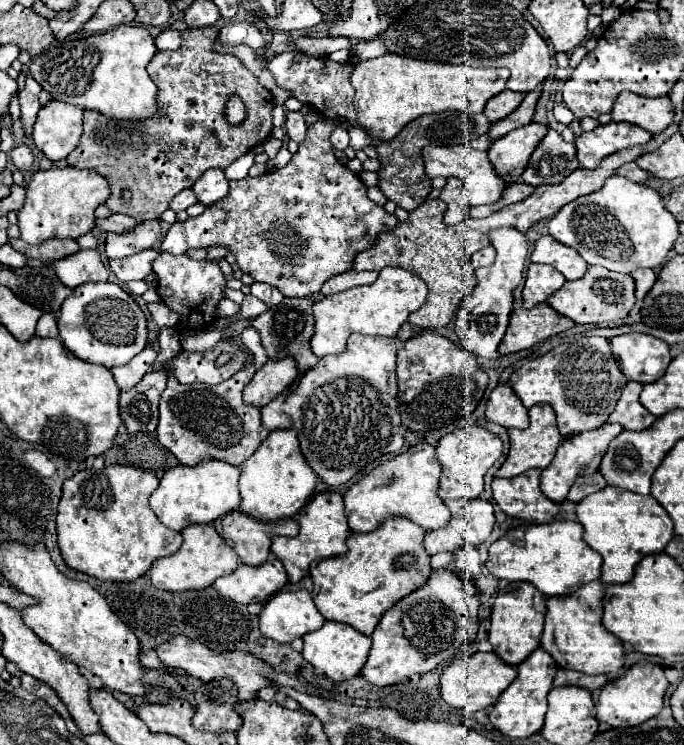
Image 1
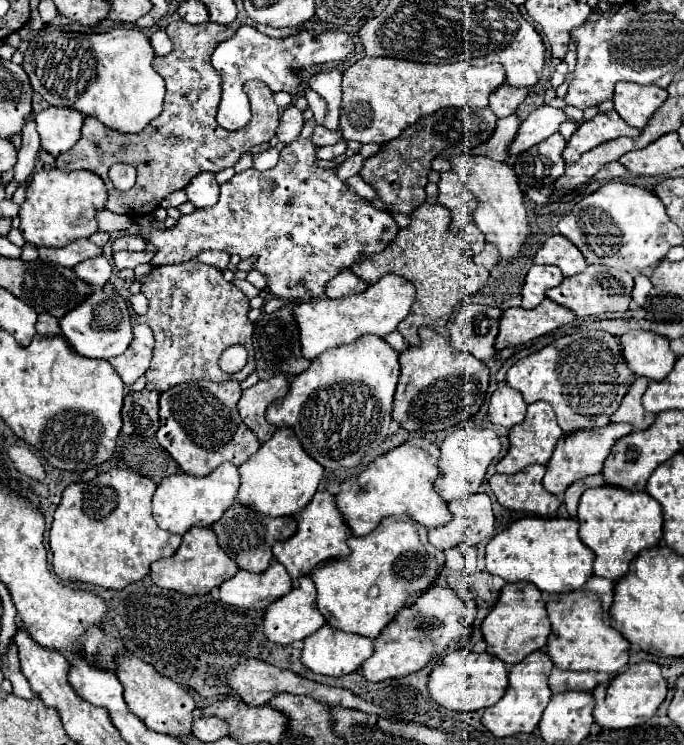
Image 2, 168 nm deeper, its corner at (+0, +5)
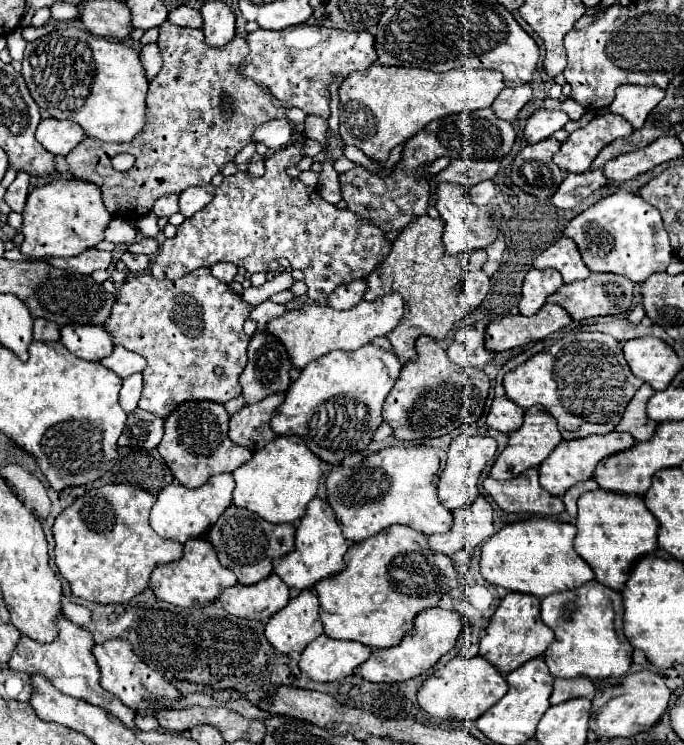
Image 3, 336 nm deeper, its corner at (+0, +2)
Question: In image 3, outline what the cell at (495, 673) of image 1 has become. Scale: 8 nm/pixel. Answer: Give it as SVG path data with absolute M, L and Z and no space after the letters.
M461 655L453 657L447 665L439 667L433 675L427 677L423 687L417 693L419 705L431 717L439 719L459 719L459 721L473 721L481 717L489 707L493 707L505 693L509 685L505 677L483 657L465 659Z

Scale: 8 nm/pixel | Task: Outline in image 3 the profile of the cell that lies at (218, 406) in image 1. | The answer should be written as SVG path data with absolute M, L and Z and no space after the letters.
M209 401L183 403L171 413L171 417L167 417L165 435L157 449L165 459L167 467L171 469L173 477L181 485L195 489L207 483L209 477L217 473L231 473L233 469L241 467L251 459L249 449L229 441L227 429L229 429L229 415L223 405Z

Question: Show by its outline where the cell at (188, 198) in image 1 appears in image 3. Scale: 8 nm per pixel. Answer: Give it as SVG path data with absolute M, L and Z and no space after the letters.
M163 195L155 201L153 205L153 213L157 217L171 217L173 213L179 211L179 205L177 205L177 195Z

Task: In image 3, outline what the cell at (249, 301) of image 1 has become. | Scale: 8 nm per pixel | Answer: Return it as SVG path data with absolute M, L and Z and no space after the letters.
M389 293L379 301L361 301L357 307L347 311L335 311L327 305L309 305L299 311L289 311L281 319L273 319L267 325L267 331L283 341L291 363L301 369L309 361L323 357L325 353L339 349L339 351L355 351L369 343L373 337L385 335L397 327L399 319L403 317L403 299L399 293Z

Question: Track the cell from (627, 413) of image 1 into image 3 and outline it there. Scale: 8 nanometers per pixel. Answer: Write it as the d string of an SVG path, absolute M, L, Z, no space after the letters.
M643 383L641 389L631 399L621 423L615 429L631 433L637 441L649 441L655 433L655 427L657 427L657 423L653 419L649 419L645 413L647 401L653 393L655 393L655 389L651 389L651 385L647 385L647 383Z

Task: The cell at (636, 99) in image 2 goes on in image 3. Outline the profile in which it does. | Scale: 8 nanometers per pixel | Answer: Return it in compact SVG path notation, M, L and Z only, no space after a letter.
M619 85L615 99L609 105L609 111L625 117L633 129L641 129L647 115L663 99L665 91L659 87L641 87L641 85Z

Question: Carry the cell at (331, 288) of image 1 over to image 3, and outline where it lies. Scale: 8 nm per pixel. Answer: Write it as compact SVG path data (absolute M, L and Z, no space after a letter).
M357 279L357 281L351 281L347 285L339 285L329 297L327 297L327 305L331 309L337 309L337 311L345 311L345 309L351 309L355 307L361 299L363 299L363 293L367 289L367 283L363 279Z

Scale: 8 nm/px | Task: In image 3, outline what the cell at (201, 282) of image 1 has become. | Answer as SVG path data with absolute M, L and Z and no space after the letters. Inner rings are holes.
M197 269L175 281L159 281L149 273L131 275L119 289L113 303L113 311L105 321L105 329L111 333L115 345L145 357L147 367L143 369L143 393L139 407L165 419L183 401L215 401L227 403L241 393L239 375L247 365L247 345L249 335L243 331L243 323L253 311L247 301L211 275L209 269ZM215 367L223 369L223 375L215 373Z

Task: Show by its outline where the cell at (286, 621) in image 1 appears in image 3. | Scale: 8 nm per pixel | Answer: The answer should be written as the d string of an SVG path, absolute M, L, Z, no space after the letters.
M309 589L301 591L295 599L289 599L289 603L265 625L265 637L279 653L301 653L321 633L319 601Z

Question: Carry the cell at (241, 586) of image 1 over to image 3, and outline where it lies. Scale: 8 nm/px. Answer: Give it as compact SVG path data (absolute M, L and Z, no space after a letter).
M275 573L255 585L233 585L219 595L223 609L235 617L267 621L289 603L289 589Z

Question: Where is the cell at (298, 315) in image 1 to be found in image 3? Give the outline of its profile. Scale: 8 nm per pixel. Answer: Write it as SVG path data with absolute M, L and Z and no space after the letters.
M267 331L255 333L251 337L251 343L249 343L249 363L239 377L239 383L243 387L245 405L253 405L253 403L257 403L257 401L261 401L273 393L285 393L287 387L299 377L299 373L301 371L291 365L287 351L283 349L281 341L271 337Z

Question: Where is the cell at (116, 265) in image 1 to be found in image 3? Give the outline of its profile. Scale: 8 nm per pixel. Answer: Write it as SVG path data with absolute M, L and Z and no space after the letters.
M123 253L121 261L127 265L131 273L141 273L149 267L149 257L147 255L133 255L133 253Z

